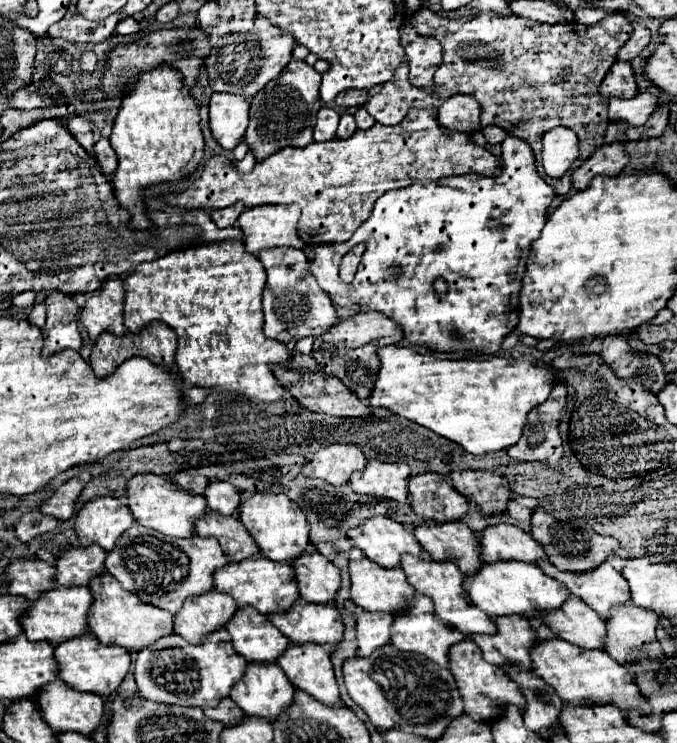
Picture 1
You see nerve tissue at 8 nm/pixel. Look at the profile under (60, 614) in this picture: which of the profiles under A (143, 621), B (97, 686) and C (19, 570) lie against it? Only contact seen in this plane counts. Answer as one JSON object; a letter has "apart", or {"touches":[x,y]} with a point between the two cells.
{"A":{"touches":[89,608]},"B":{"touches":[71,639]},"C":{"touches":[43,593]}}

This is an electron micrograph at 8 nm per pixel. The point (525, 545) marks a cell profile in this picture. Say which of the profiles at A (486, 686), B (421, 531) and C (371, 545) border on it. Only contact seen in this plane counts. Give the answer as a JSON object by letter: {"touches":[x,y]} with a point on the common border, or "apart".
{"A":"apart","B":{"touches":[480,548]},"C":"apart"}

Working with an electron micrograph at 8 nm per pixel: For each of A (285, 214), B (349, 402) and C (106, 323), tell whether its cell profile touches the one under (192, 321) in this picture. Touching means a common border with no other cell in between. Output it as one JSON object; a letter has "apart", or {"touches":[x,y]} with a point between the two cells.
{"A":{"touches":[247,250]},"B":{"touches":[278,379]},"C":{"touches":[122,307]}}

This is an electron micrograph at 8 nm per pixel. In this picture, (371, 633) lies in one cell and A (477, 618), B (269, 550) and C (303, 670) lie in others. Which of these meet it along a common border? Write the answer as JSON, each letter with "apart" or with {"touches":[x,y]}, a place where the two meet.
{"A":"apart","B":"apart","C":"apart"}

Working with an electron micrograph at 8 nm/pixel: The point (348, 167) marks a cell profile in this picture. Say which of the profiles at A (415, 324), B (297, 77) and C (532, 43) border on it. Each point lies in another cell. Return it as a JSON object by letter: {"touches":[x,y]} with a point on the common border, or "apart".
{"A":{"touches":[405,187]},"B":{"touches":[286,147]},"C":{"touches":[405,115]}}

